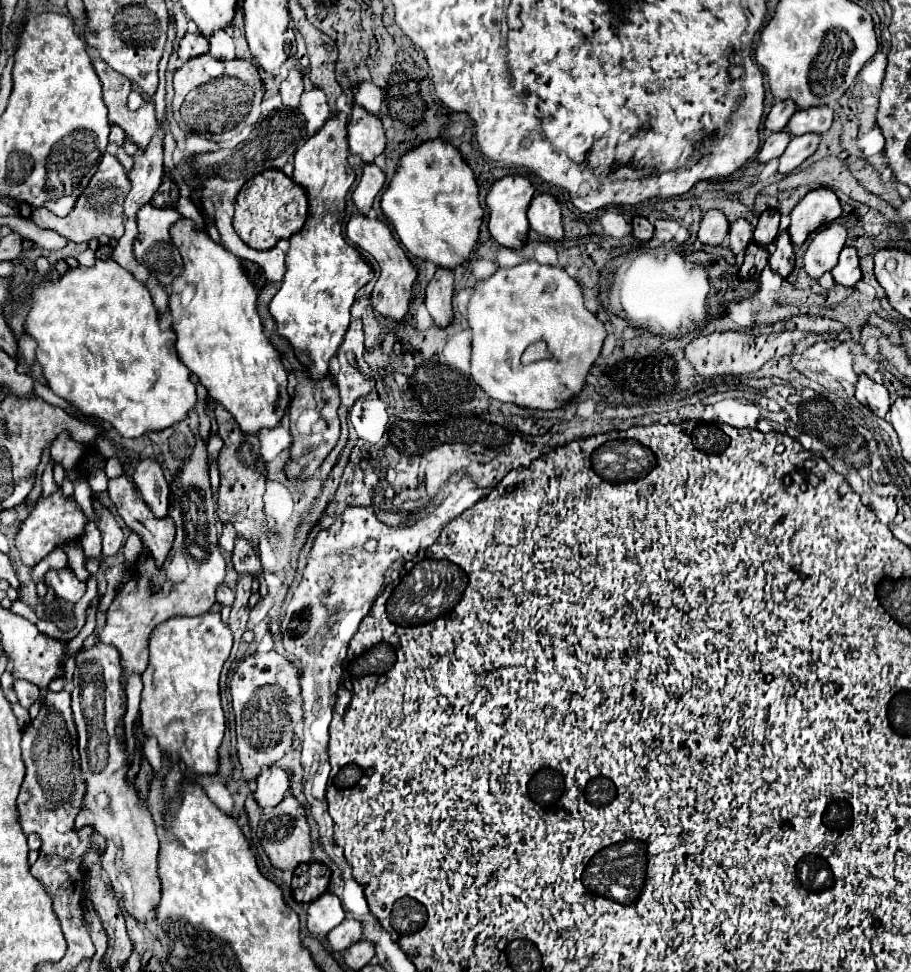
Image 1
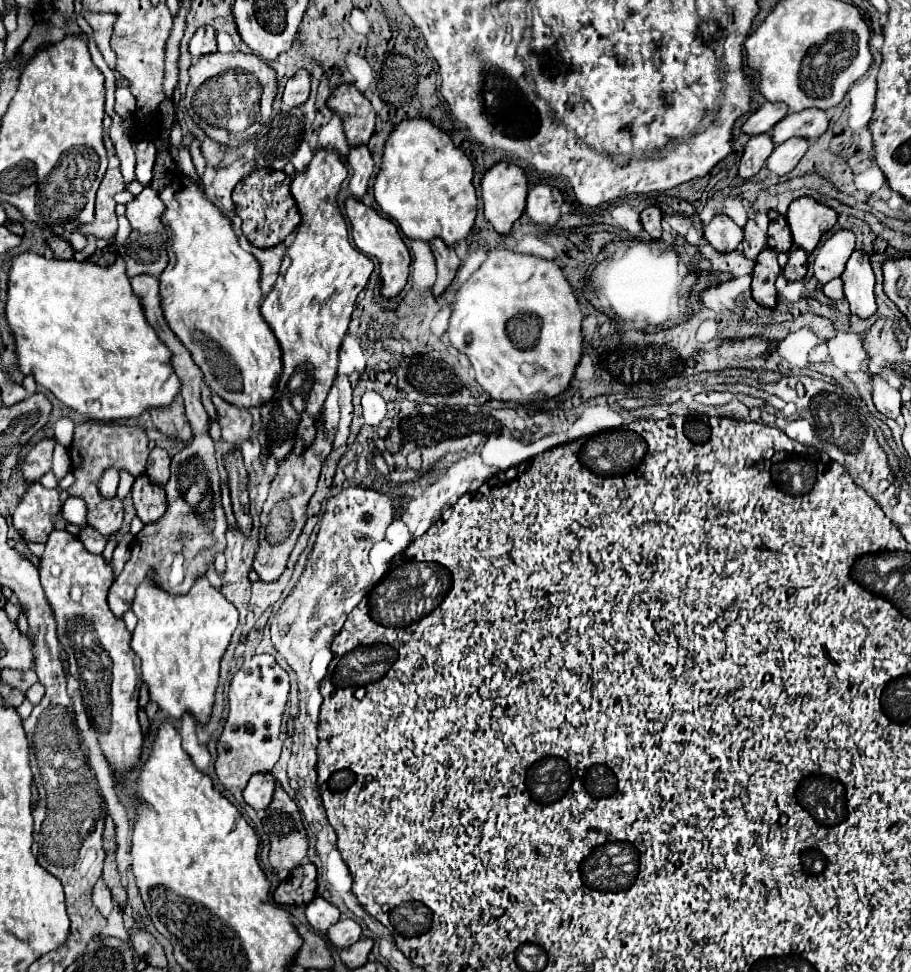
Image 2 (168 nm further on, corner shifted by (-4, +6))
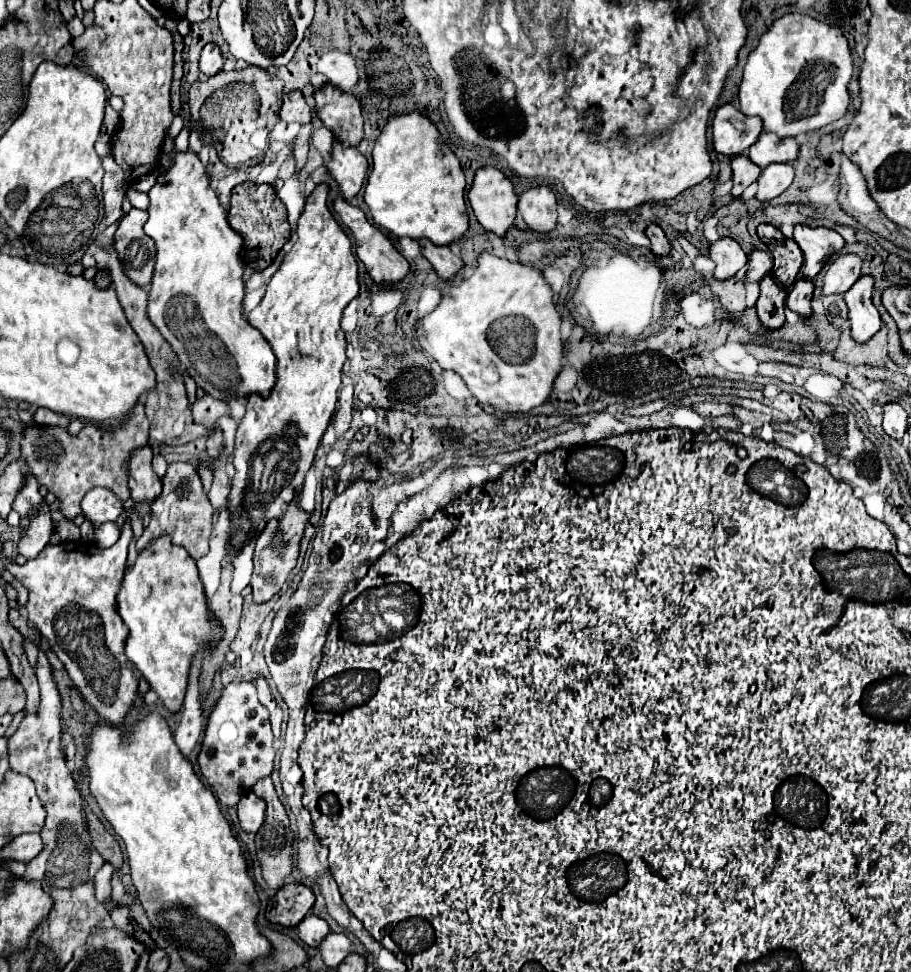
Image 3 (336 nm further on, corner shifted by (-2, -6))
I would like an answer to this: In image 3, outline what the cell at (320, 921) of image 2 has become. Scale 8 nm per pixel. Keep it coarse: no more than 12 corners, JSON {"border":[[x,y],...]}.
{"border":[[316,914],[298,924],[298,936],[308,946],[318,946],[330,926]]}

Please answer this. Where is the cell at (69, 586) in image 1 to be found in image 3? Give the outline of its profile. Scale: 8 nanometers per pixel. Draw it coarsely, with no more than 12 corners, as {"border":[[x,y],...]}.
{"border":[[118,542],[48,544],[4,568],[28,620],[102,722],[122,726],[141,674],[116,614]]}

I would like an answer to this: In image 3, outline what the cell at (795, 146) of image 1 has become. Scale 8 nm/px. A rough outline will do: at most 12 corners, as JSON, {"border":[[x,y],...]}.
{"border":[[770,164],[758,178],[756,198],[768,202],[794,180],[792,164]]}

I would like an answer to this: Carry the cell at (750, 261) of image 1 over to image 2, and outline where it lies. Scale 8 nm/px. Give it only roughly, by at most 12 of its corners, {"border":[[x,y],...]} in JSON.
{"border":[[772,248],[760,252],[752,274],[752,298],[776,308],[782,272]]}

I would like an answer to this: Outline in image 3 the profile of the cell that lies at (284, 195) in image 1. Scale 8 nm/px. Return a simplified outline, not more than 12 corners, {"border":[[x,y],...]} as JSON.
{"border":[[272,184],[232,190],[230,226],[252,270],[290,240],[286,206]]}

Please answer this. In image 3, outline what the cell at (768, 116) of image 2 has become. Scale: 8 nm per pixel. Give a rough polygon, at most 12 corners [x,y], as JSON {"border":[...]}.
{"border":[[720,106],[714,150],[748,152],[762,134],[762,120]]}

